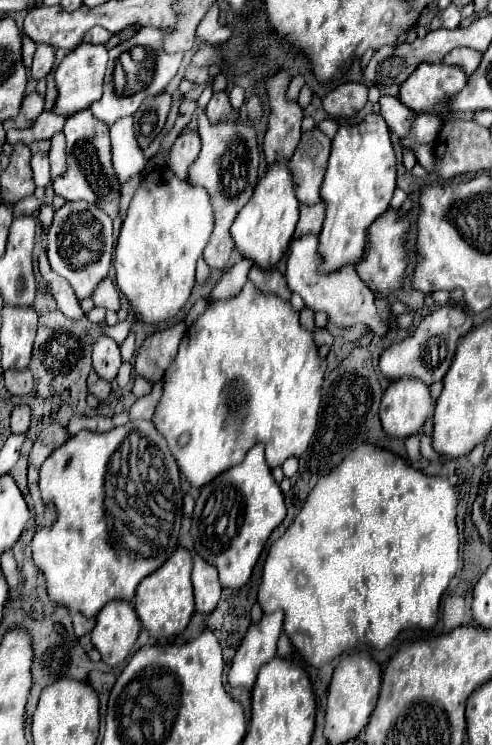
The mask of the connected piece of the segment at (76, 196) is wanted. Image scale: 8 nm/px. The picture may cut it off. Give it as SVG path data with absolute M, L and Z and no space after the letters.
M91 110L75 112L67 118L65 126L67 140L67 170L53 180L53 188L65 200L87 200L93 204L109 204L119 200L119 182L111 164L111 142L109 142L109 126L99 122Z

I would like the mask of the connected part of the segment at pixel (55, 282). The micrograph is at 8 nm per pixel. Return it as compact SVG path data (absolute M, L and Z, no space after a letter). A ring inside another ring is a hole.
M41 250L41 254L39 254L39 272L41 272L43 280L47 282L51 294L55 296L59 310L63 310L63 314L67 314L67 318L77 320L77 318L85 316L85 312L81 310L79 300L75 298L75 292L71 290L69 282L51 270L49 258L47 258L45 250Z

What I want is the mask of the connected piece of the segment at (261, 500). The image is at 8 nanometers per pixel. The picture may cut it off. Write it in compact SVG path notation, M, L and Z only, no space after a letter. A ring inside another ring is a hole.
M257 444L247 452L241 464L219 474L201 490L191 518L195 552L219 570L221 586L241 588L247 584L269 534L281 524L283 518L285 500L281 488L273 480L271 470L265 462L263 444Z

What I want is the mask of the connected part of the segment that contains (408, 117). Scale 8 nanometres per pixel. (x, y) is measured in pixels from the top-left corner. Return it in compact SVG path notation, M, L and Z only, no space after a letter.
M381 96L381 116L385 118L387 126L399 138L409 138L411 124L413 124L417 114L411 108L407 108L399 98L395 98L395 96Z

